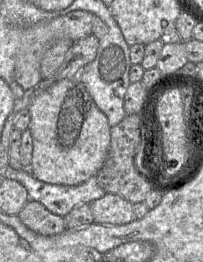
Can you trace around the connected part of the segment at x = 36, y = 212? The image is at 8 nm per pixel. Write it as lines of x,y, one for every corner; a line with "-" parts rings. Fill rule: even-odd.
29,200
17,216
26,227
43,236
57,235
66,230
64,217
50,212
43,204
34,200

